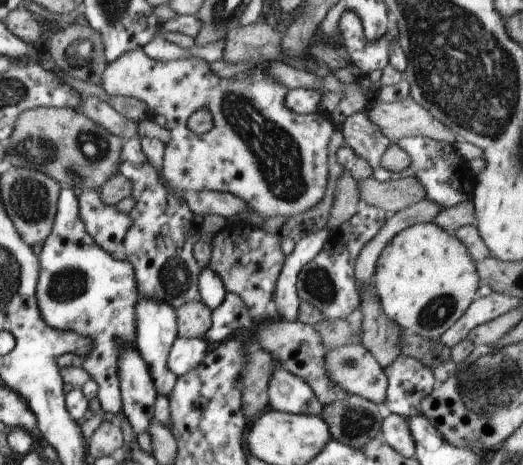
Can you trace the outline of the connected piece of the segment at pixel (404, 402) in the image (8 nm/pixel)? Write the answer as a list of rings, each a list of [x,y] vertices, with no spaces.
[[[400,353],[385,370],[385,410],[405,419],[418,416],[419,400],[436,386],[432,372],[417,360]]]

